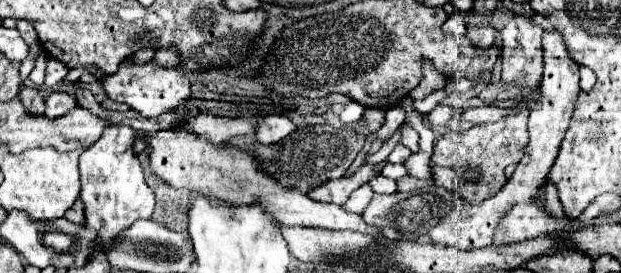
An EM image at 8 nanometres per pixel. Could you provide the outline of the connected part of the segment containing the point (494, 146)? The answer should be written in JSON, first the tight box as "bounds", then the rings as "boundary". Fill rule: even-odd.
{"bounds":[432,105,528,204],"boundary":[[[524,105],[518,115],[504,117],[498,123],[476,125],[476,127],[472,127],[468,131],[462,131],[462,133],[446,133],[436,143],[432,161],[436,165],[452,167],[453,170],[456,167],[472,167],[472,169],[478,169],[482,173],[482,179],[478,183],[475,183],[476,181],[462,181],[458,177],[453,180],[454,189],[461,187],[461,197],[463,199],[469,203],[478,204],[484,201],[486,197],[494,195],[494,191],[498,191],[506,183],[504,169],[508,165],[512,165],[512,163],[518,163],[524,157],[524,151],[528,147],[526,121],[528,121],[528,105]]]}

